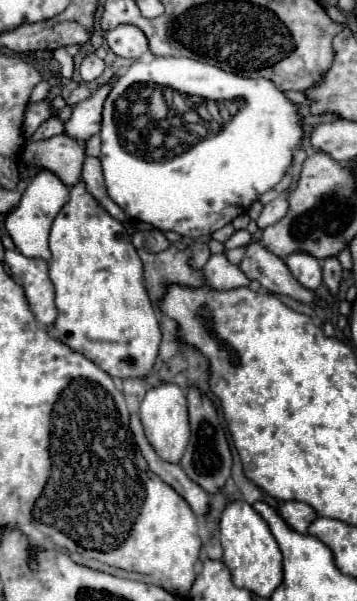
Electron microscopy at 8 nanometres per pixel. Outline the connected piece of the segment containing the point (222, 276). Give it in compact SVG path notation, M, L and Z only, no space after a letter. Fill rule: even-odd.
M213 254L209 262L203 266L205 284L213 290L233 290L241 286L249 286L249 278L231 264L225 254Z

